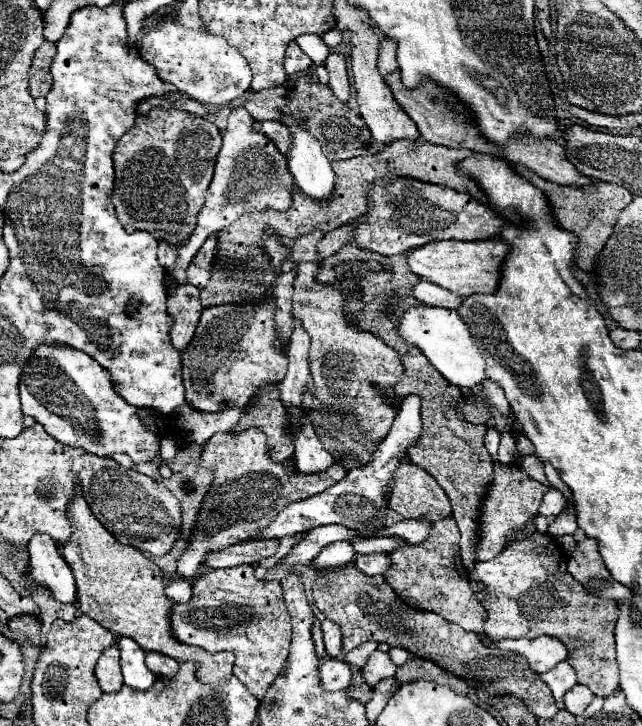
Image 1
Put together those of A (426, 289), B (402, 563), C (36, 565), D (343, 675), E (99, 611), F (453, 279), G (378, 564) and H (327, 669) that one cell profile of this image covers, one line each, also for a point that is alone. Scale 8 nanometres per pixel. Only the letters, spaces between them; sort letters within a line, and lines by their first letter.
A
B
C
D H
E
F
G

